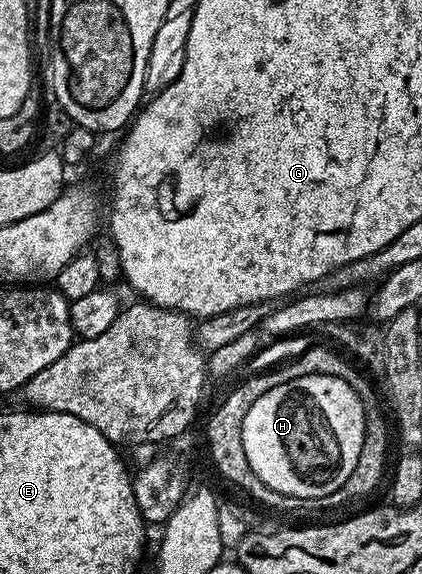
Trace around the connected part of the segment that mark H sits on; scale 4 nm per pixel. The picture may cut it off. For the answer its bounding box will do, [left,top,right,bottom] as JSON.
[241,374,365,498]

